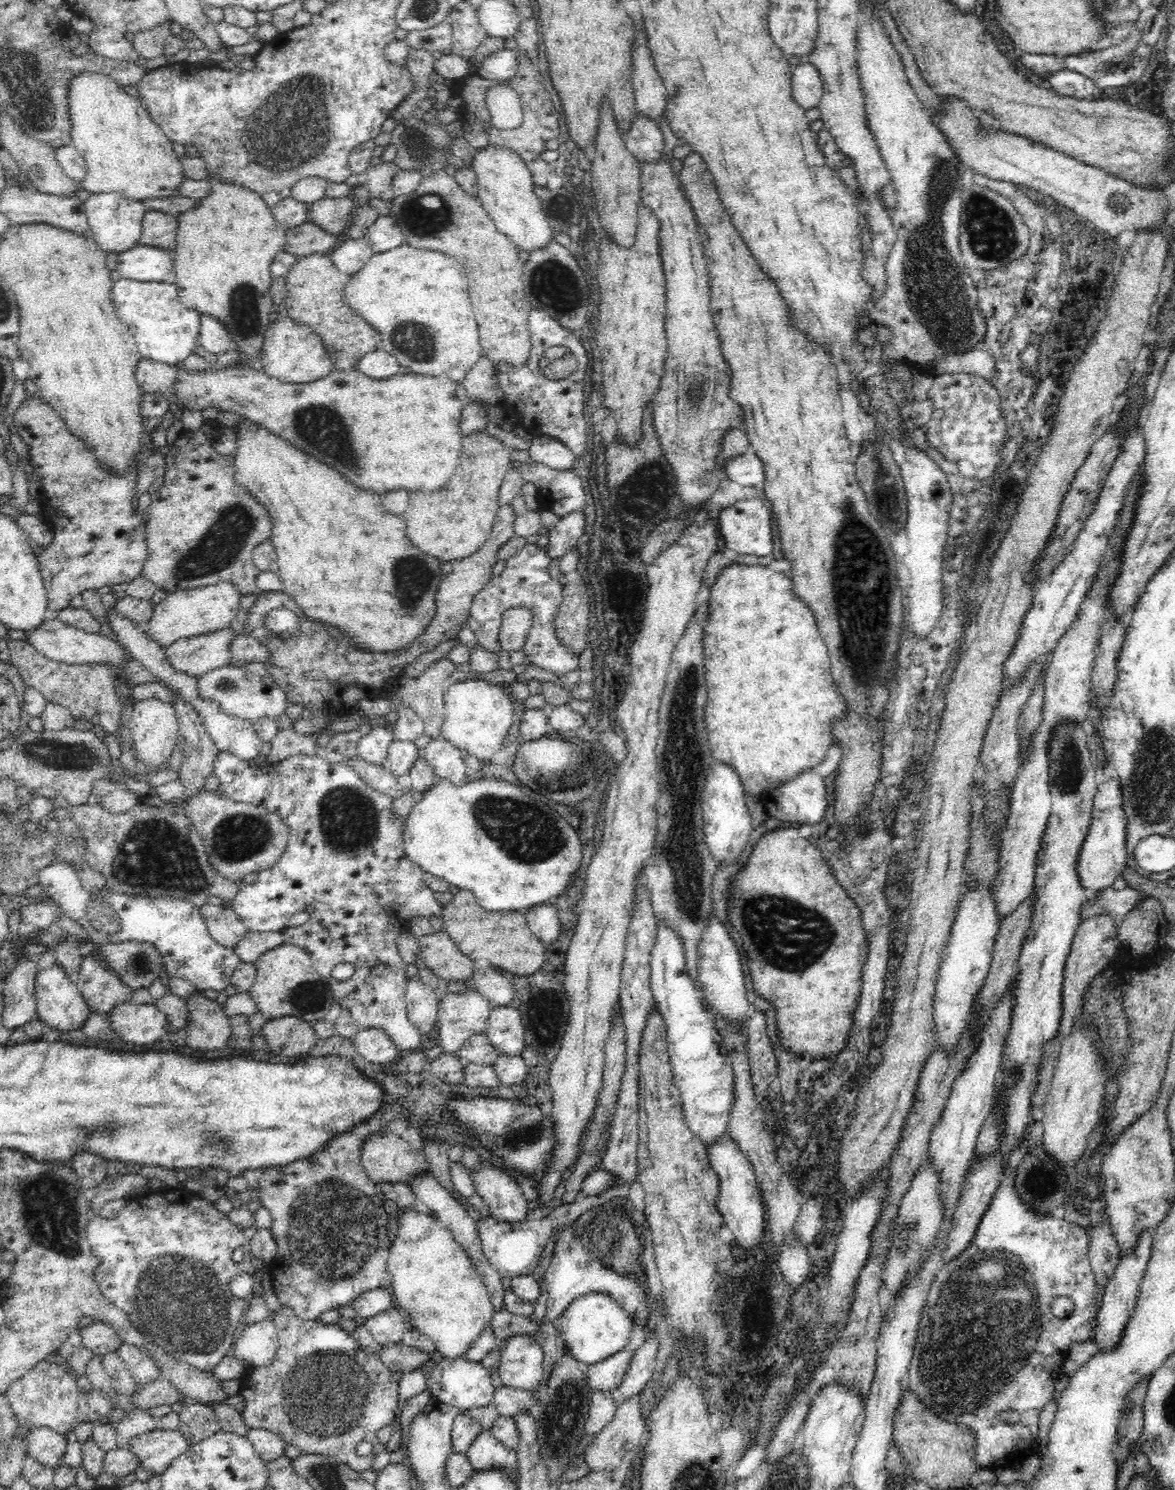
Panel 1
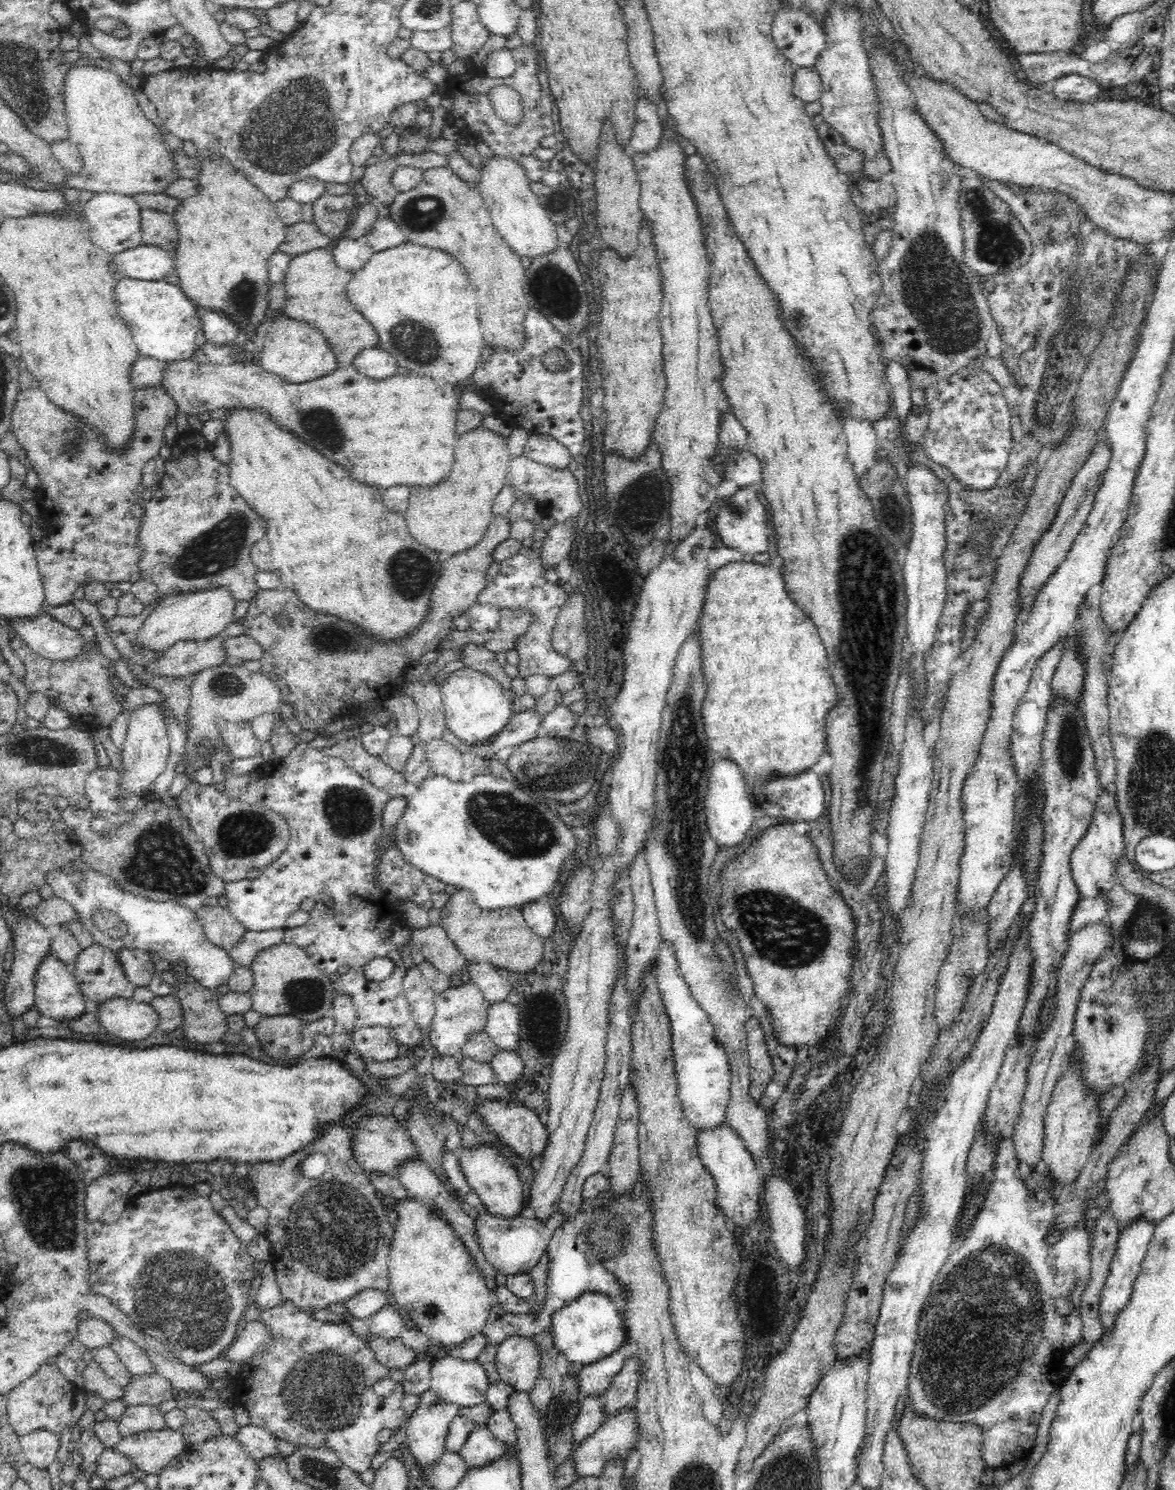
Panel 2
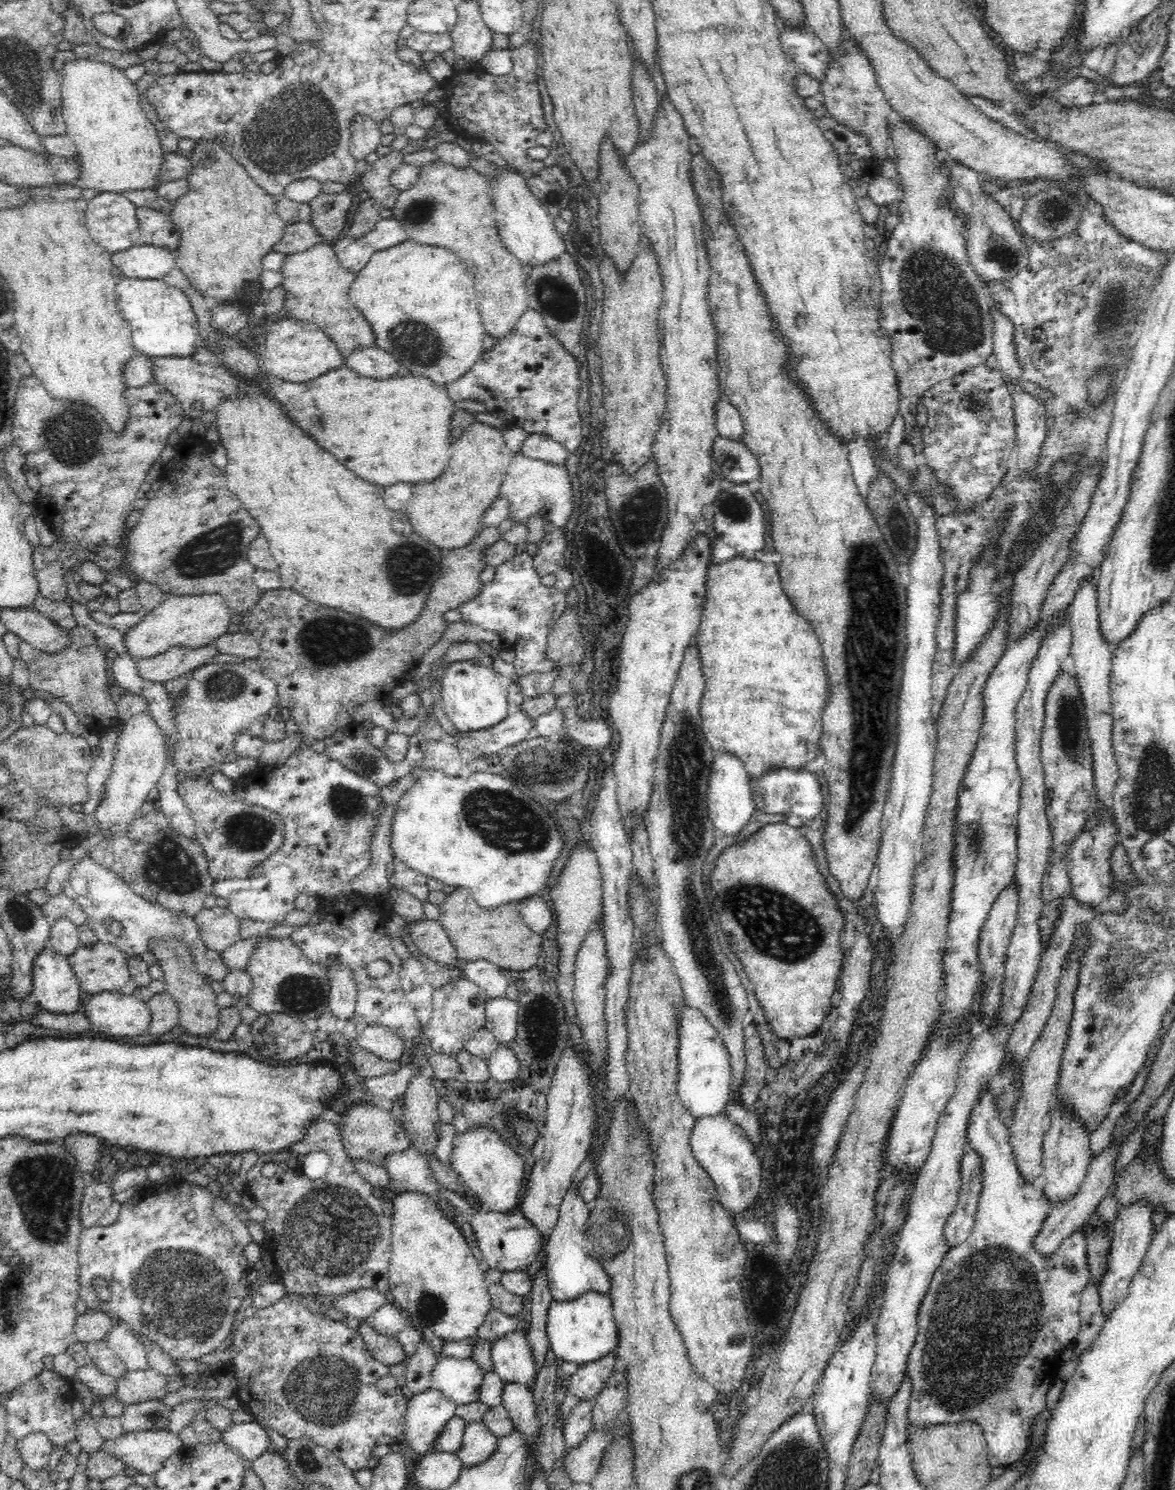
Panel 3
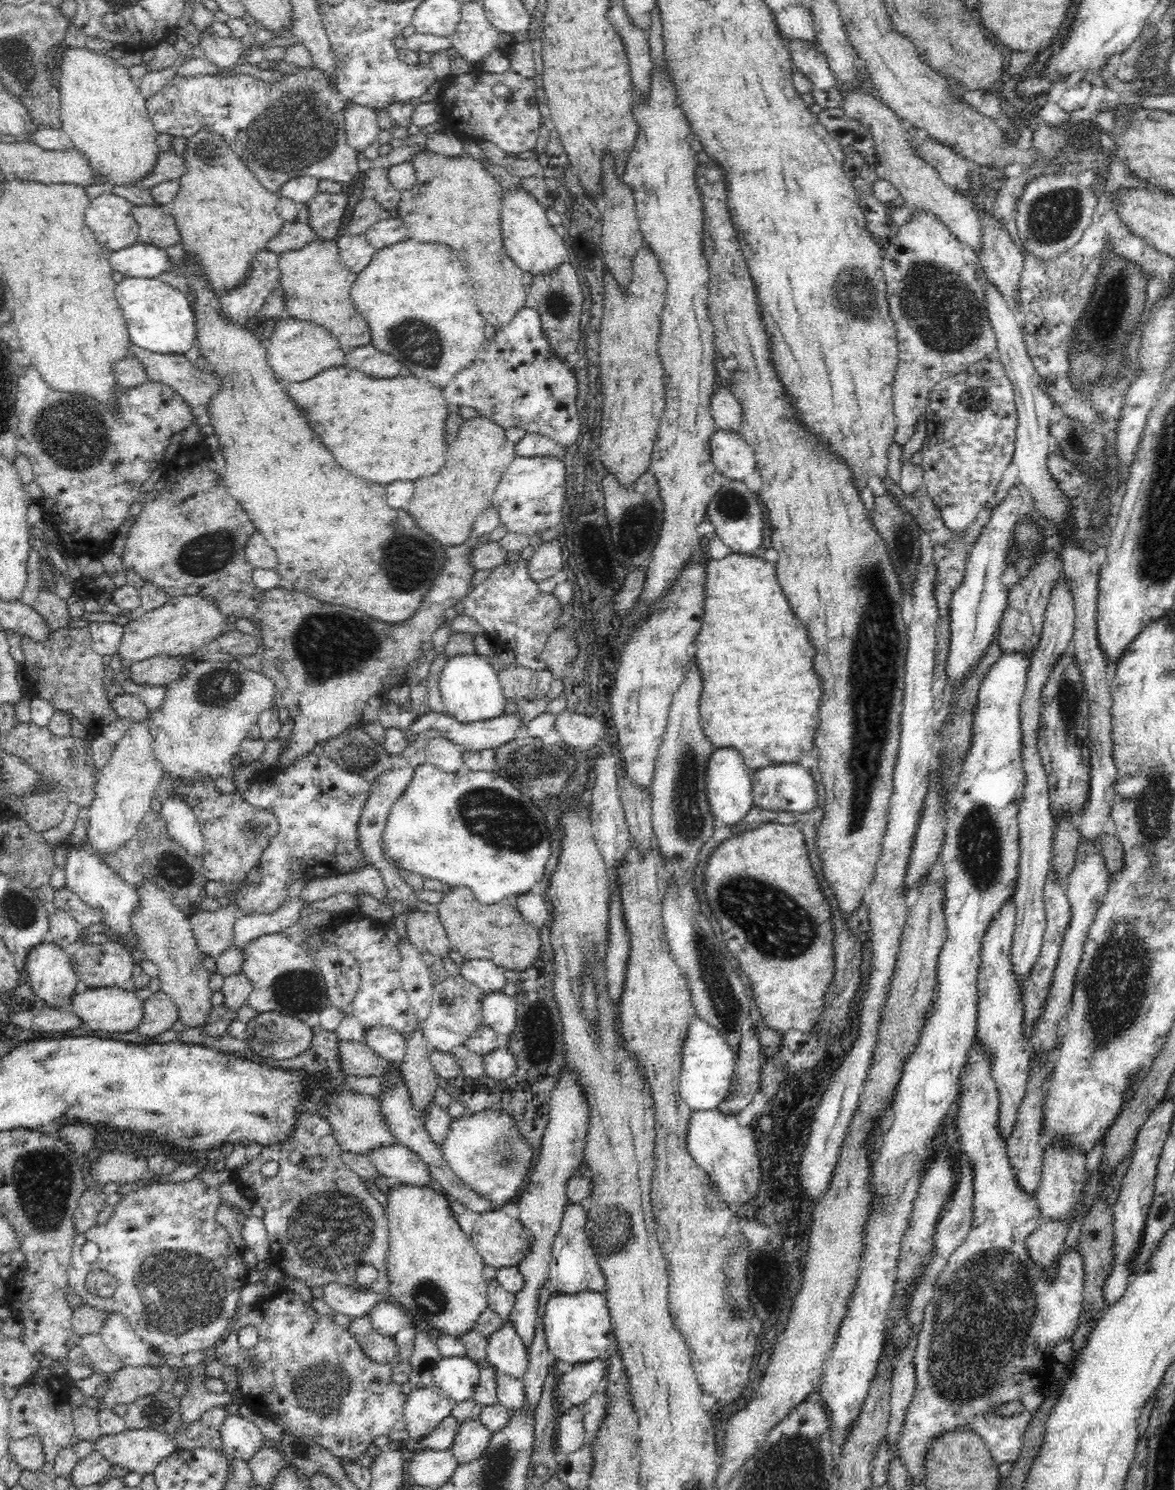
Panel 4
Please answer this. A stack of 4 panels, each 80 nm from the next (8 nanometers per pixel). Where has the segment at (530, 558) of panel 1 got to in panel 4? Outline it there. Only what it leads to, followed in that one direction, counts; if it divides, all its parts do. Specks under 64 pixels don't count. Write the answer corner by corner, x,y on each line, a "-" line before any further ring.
522,558
497,566
490,571
488,578
455,604
455,610
458,615
474,618
484,628
485,634
492,638
499,652
512,650
516,665
544,671
547,665
540,654
563,607
552,593
542,593
538,589
537,582
529,577
527,566
528,560

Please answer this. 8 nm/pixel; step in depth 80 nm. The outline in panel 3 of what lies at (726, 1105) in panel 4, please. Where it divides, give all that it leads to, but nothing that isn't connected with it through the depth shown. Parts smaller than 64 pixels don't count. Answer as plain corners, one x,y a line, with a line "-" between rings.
756,1024
746,1026
744,1032
744,1050
746,1068
744,1069
743,1085
740,1087
739,1102
744,1106
755,1107
758,1093
766,1085
766,1064
764,1047

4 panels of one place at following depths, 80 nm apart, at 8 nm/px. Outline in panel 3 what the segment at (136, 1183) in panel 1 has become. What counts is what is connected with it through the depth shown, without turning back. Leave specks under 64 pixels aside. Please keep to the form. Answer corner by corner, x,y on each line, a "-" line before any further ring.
114,1177
106,1182
89,1180
81,1200
80,1221
83,1228
98,1225
111,1205
113,1193
110,1184
113,1180

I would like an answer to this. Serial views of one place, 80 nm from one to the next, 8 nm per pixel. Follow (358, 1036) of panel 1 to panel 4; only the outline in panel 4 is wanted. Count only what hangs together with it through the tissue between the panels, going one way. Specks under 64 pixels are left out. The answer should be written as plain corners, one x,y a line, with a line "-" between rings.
376,1026
368,1029
366,1036
364,1036
364,1043
390,1063
399,1064
404,1060
407,1041
403,1034
390,1028

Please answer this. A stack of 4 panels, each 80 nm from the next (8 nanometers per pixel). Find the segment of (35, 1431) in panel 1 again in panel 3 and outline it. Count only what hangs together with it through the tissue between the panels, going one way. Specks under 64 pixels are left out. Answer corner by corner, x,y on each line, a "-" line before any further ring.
34,1432
21,1438
17,1449
26,1468
40,1470
46,1468
53,1446
46,1434

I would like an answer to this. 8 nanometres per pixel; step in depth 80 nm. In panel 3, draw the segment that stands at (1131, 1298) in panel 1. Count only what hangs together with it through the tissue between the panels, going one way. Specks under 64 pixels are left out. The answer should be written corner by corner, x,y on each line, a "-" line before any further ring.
1148,1201
1133,1202
1130,1206
1119,1208
1118,1214
1116,1214
1116,1222
1114,1222
1111,1238
1111,1250
1109,1251
1109,1262
1099,1288
1100,1304
1105,1317
1116,1308
1119,1302
1122,1302
1124,1297
1128,1296
1133,1277
1139,1270
1139,1266
1143,1262
1143,1258
1156,1232
1152,1214
1153,1209

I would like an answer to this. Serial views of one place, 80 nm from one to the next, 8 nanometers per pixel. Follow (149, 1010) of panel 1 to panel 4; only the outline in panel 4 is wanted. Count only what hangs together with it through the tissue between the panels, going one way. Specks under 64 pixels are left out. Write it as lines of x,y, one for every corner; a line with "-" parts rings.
116,986
111,987
82,987
76,988
71,996
72,1010
83,1026
92,1030
104,1030
104,1032
133,1032
144,1016
143,1002
138,1000
134,990
127,991

